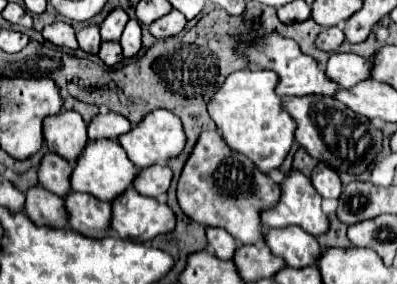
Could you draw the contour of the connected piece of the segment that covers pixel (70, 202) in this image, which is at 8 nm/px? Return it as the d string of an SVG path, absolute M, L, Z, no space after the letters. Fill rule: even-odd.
M73 190L63 198L63 202L67 210L67 222L73 230L85 236L103 238L103 228L107 228L111 220L109 202L101 202L95 196Z

